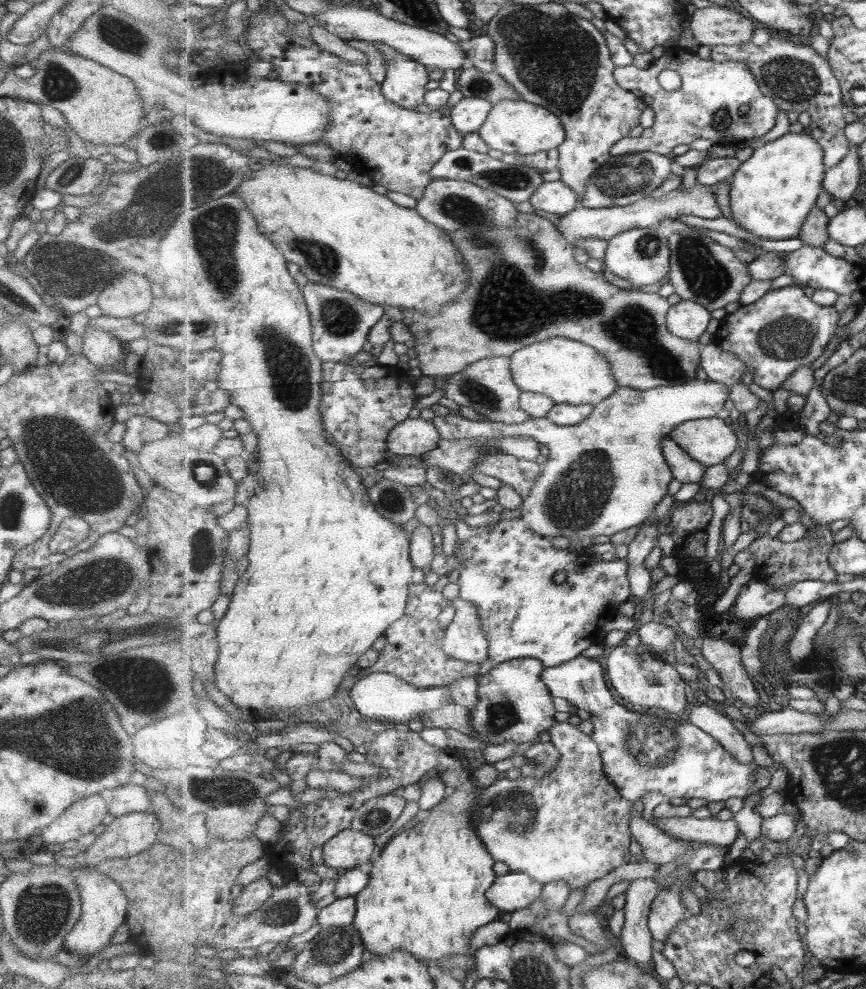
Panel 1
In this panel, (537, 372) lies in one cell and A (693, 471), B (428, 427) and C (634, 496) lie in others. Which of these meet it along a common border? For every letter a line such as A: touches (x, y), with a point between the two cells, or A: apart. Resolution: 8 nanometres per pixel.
A: apart
B: apart
C: touches (608, 397)

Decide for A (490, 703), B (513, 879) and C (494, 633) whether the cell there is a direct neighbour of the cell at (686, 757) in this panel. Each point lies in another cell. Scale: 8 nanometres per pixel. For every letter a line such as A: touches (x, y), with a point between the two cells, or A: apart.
A: touches (546, 683)
B: apart
C: touches (563, 662)

